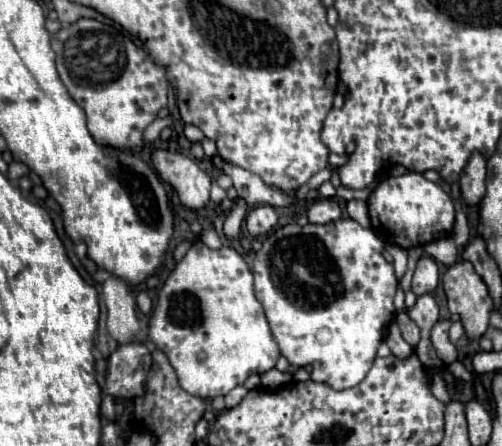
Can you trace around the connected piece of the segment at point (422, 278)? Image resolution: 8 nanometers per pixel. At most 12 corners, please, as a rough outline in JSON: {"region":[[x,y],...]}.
{"region":[[420,257],[412,279],[416,297],[438,285],[438,267],[432,257]]}

